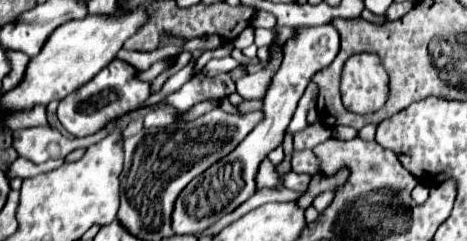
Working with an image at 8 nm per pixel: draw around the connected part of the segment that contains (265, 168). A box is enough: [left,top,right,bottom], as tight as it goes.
[256,158,278,188]

